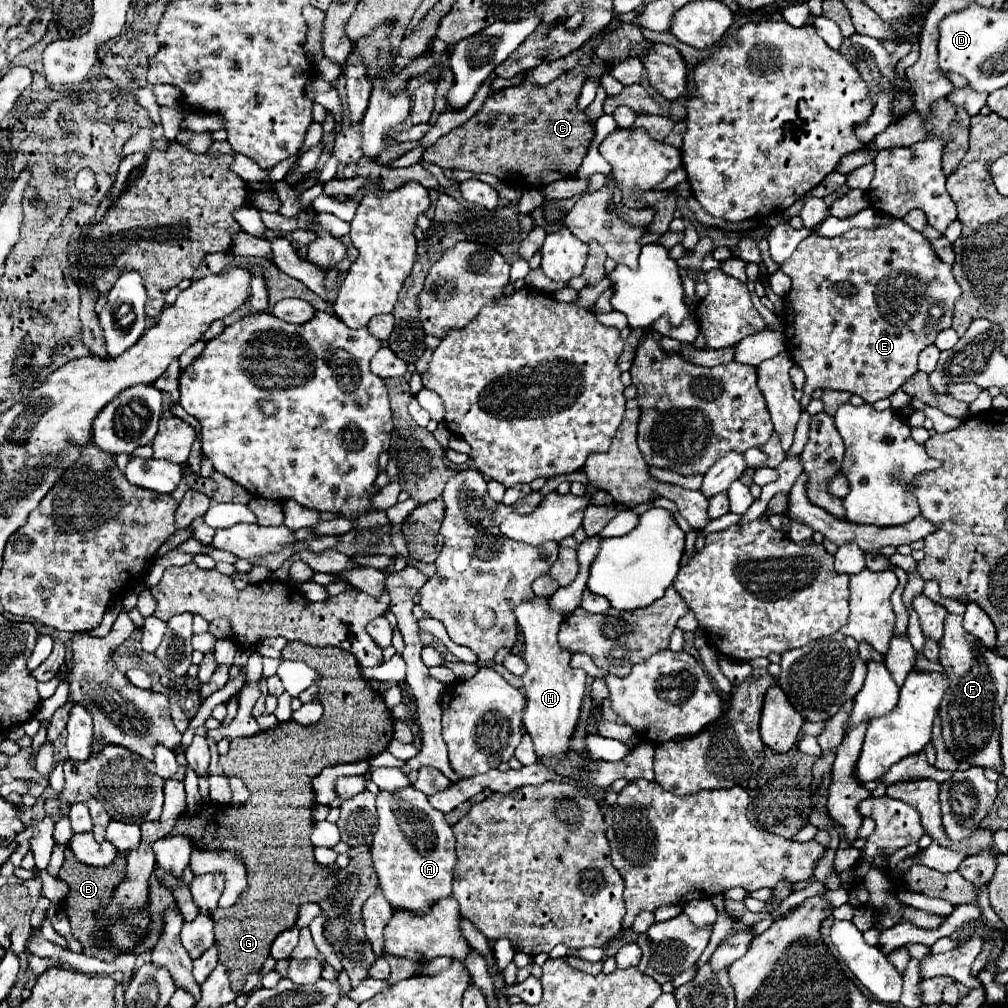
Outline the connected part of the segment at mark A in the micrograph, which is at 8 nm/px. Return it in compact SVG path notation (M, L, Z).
M412 786L396 792L380 790L376 796L378 830L372 842L372 860L384 896L392 908L420 910L452 894L452 868L456 838L444 814L434 810L426 794Z

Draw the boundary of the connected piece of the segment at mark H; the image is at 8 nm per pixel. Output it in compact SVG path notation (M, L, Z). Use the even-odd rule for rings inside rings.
M534 596L528 602L522 602L516 610L516 618L520 630L524 634L524 660L526 660L526 674L522 676L524 682L524 696L526 696L526 710L524 710L524 726L532 736L536 746L538 758L542 756L558 756L568 748L570 736L580 716L582 696L584 696L584 670L572 668L570 658L572 652L560 648L558 644L558 628L566 618L566 612L552 610L548 606L548 598Z

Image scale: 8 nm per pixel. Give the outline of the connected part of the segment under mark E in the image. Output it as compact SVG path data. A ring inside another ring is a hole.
M892 220L888 226L880 226L880 228L874 228L874 230L864 230L864 228L850 228L848 232L836 236L836 238L824 238L824 236L818 236L816 232L808 234L796 248L794 256L780 266L780 270L784 274L788 274L792 278L792 288L786 296L786 330L784 330L784 336L786 336L786 342L788 342L788 352L792 354L794 362L804 370L806 374L806 382L804 382L804 388L802 390L803 396L800 400L801 410L806 410L812 395L812 392L816 388L830 388L830 390L846 390L850 394L858 394L866 404L874 404L876 400L882 400L882 398L888 398L892 396L914 372L918 372L916 364L918 364L918 354L930 346L934 342L934 338L938 336L940 330L946 330L952 326L952 316L954 316L954 302L960 298L960 286L956 284L954 276L952 276L952 266L942 262L930 240L926 240L920 232L916 232L914 228L910 228L906 222L902 220ZM938 310L938 318L932 318L932 312Z

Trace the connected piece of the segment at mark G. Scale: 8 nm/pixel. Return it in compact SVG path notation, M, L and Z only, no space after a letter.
M288 642L282 650L282 660L306 662L310 668L314 668L320 674L316 686L318 686L318 700L324 706L324 716L320 718L320 722L312 726L282 722L274 730L266 730L262 734L256 734L254 738L236 738L230 744L230 752L226 756L220 756L220 764L226 776L236 776L248 786L250 790L248 802L242 808L216 806L216 804L202 806L192 820L186 820L186 816L182 816L176 828L170 832L170 834L190 836L190 840L196 844L198 850L232 850L244 858L248 870L248 884L250 884L248 892L242 894L242 898L232 908L218 908L212 912L216 942L220 948L220 962L228 968L232 990L236 994L242 992L242 986L250 972L260 972L264 960L270 954L270 946L274 938L280 932L290 930L294 926L298 908L306 902L324 900L338 882L338 878L328 878L326 866L314 860L314 846L310 842L310 832L314 826L312 822L314 792L310 780L318 776L326 766L368 760L384 752L394 734L394 724L392 724L394 718L386 708L382 694L366 684L356 658L348 650L332 648L332 646L312 648L304 642Z

